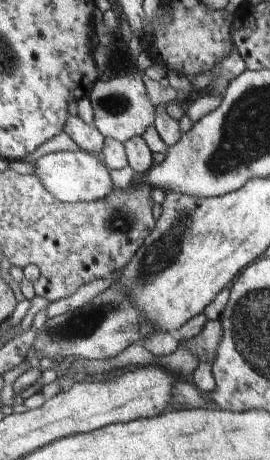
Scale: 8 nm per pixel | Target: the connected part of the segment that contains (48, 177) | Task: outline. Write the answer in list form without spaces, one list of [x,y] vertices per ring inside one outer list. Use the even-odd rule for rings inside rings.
[[[82,149],[78,151],[62,150],[37,159],[34,173],[43,182],[48,193],[51,193],[56,199],[66,203],[76,203],[102,199],[114,189],[107,168],[94,153],[88,153]]]

